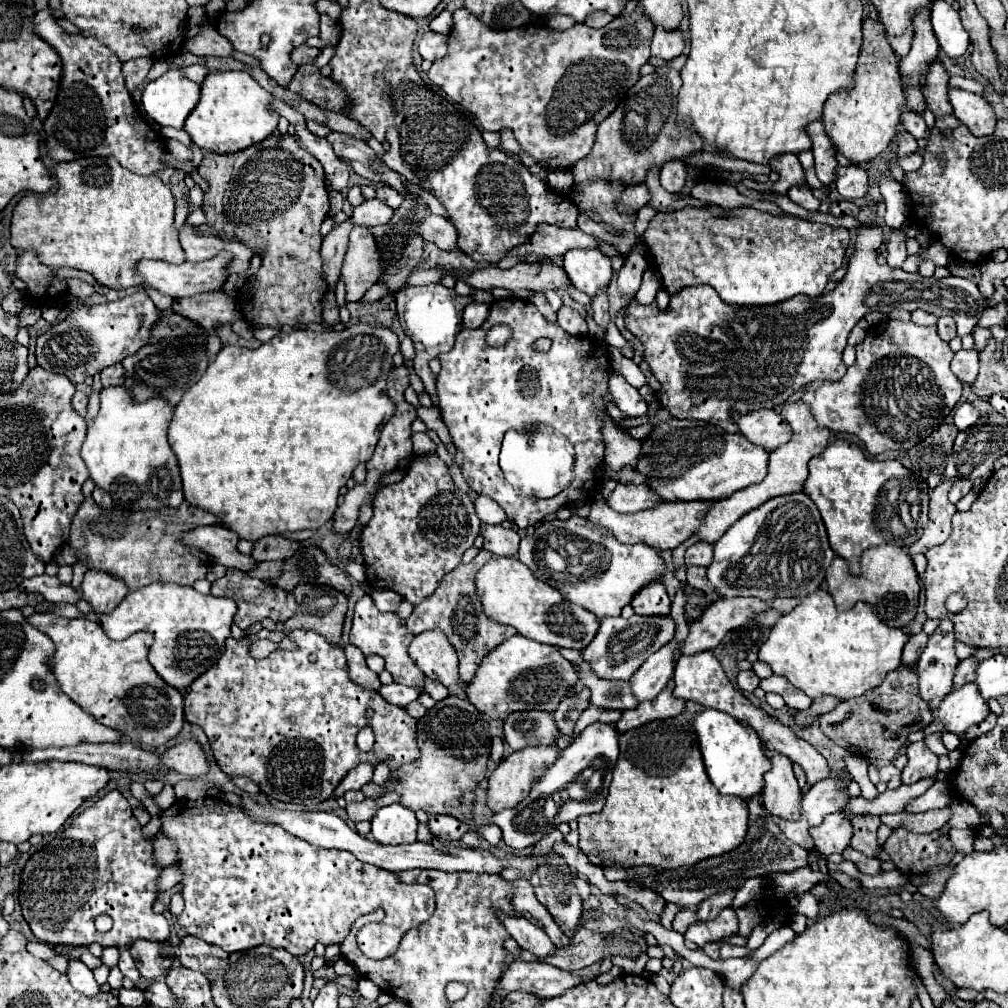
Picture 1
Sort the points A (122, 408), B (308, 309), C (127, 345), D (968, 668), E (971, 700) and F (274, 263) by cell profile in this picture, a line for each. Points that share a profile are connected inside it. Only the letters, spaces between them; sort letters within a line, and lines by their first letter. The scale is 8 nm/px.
A
B F
C
D
E

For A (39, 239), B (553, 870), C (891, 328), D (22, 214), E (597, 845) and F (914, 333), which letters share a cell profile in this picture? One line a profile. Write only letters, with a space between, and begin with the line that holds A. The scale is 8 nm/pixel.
A D
B
C F
E

